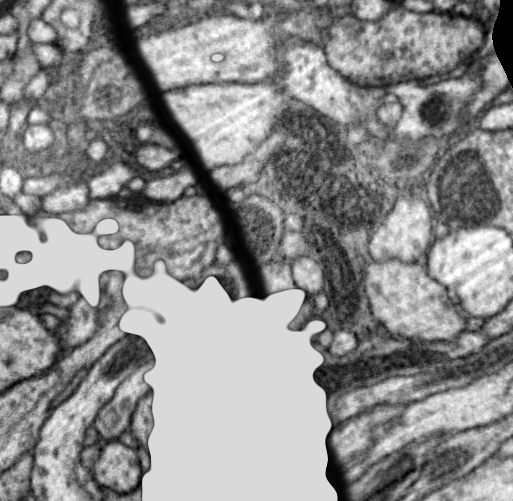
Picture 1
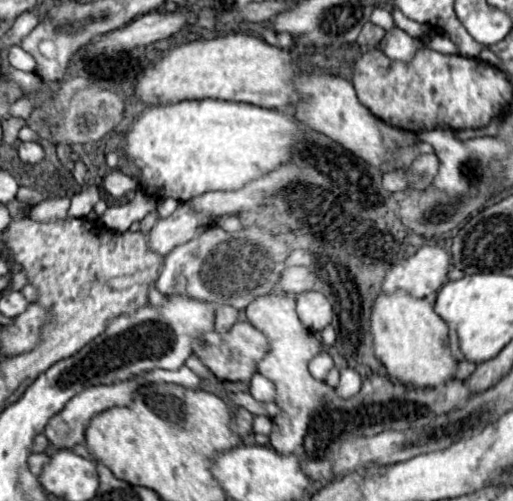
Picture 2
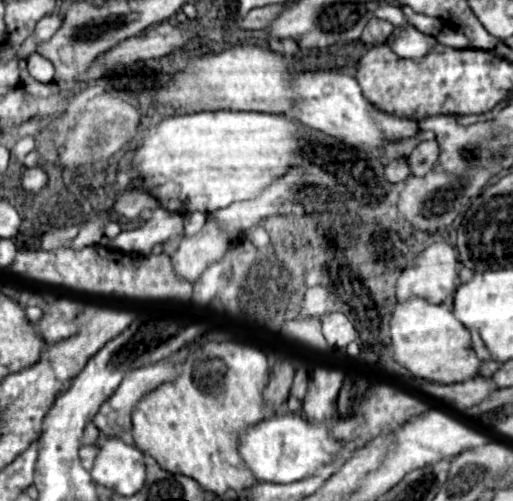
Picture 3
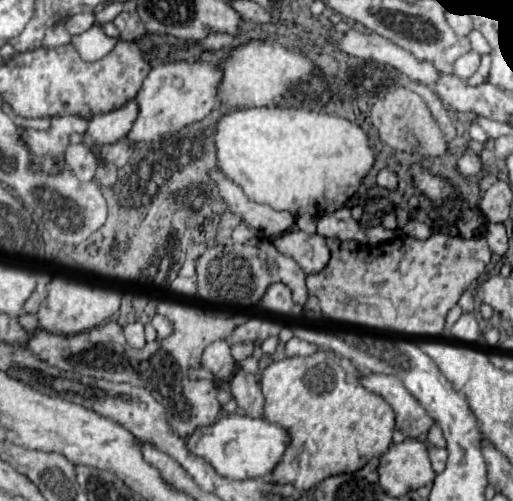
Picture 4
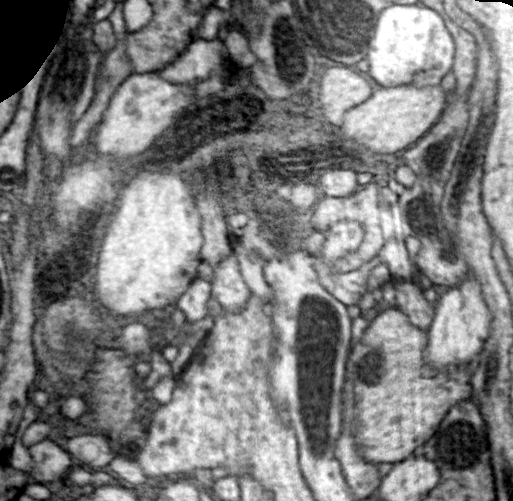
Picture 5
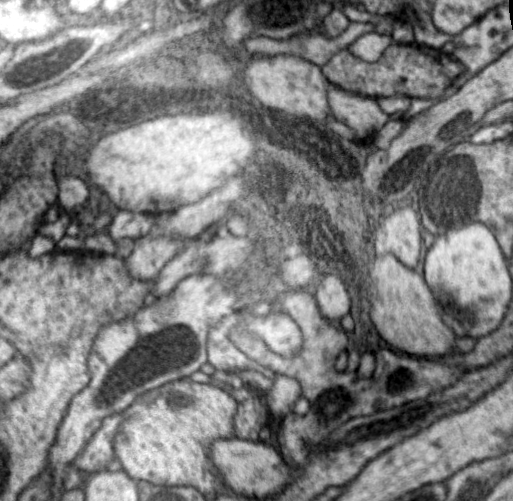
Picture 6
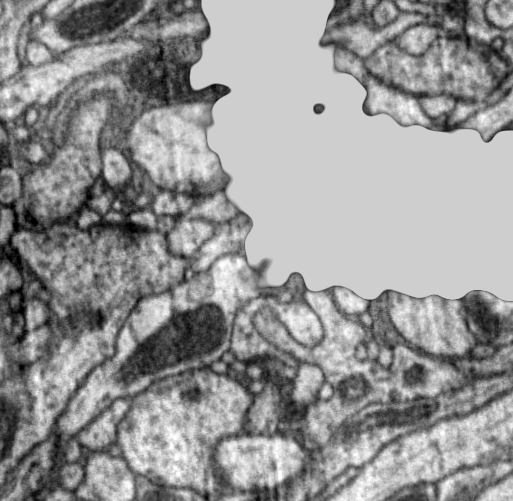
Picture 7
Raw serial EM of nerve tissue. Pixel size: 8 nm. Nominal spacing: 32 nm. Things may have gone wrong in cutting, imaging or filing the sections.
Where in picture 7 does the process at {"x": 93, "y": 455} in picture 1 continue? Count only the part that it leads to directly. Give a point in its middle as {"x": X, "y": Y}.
{"x": 69, "y": 475}

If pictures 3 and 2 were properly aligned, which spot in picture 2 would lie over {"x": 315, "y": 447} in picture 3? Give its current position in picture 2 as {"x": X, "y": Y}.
{"x": 284, "y": 478}

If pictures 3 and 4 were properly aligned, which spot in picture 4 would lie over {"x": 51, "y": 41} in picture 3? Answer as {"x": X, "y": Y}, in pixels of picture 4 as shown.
{"x": 456, "y": 39}

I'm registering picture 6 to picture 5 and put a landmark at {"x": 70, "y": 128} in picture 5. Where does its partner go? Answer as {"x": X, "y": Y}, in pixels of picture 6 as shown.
{"x": 254, "y": 31}

